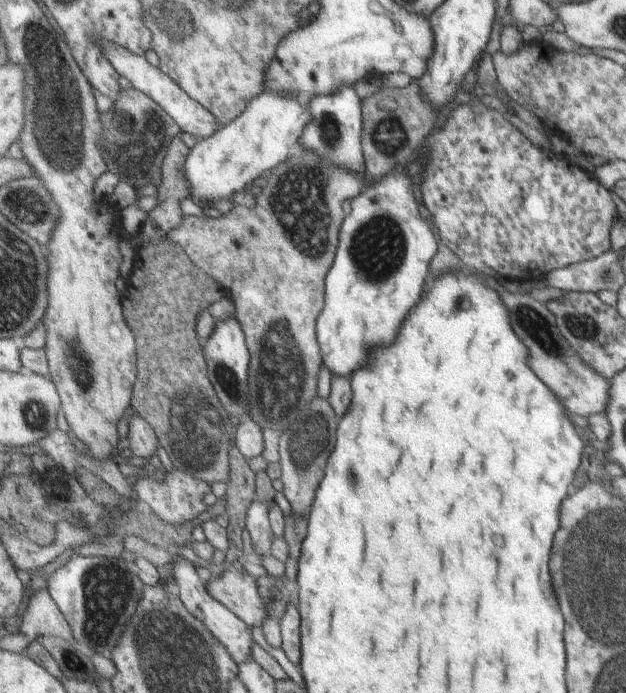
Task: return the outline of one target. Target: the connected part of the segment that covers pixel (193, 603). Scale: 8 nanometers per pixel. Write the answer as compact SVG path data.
M179 549L173 550L173 572L176 582L176 591L180 595L183 604L188 608L191 614L194 614L210 630L211 634L225 646L231 660L236 664L244 663L247 659L252 658L255 642L251 639L249 627L237 618L227 607L216 601L216 598L207 591L206 584L199 578L196 566L193 566L187 559L179 559Z

